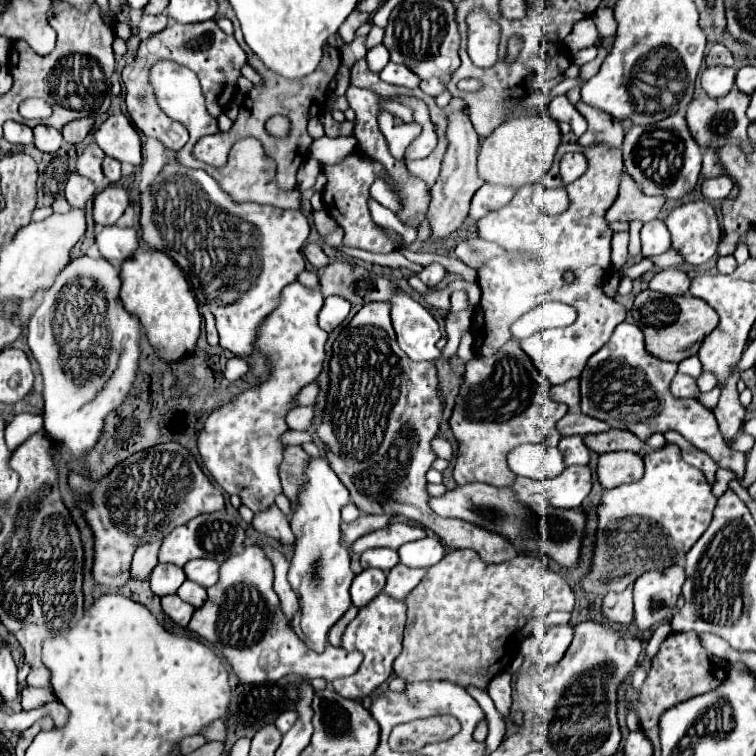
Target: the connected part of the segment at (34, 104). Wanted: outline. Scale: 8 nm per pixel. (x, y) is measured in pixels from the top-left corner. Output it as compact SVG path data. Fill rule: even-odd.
M27 99L24 101L24 114L21 115L25 119L44 119L52 115L52 108L45 101Z

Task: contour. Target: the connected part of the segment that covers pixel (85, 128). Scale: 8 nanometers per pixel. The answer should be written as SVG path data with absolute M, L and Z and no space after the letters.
M85 117L85 119L77 119L77 121L71 121L67 123L61 133L63 133L63 139L67 143L81 143L93 129L93 117Z

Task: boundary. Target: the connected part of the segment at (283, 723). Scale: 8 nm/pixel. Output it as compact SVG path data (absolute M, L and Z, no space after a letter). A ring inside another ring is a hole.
M285 711L277 717L275 727L279 729L281 735L285 735L285 731L289 731L289 727L293 727L293 721L297 721L297 713L295 711Z

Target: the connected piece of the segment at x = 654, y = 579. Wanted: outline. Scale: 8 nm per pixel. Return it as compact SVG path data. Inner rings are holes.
M681 565L667 567L665 571L645 571L633 589L635 599L635 625L647 631L665 621L673 613L675 599L681 593L685 569Z

